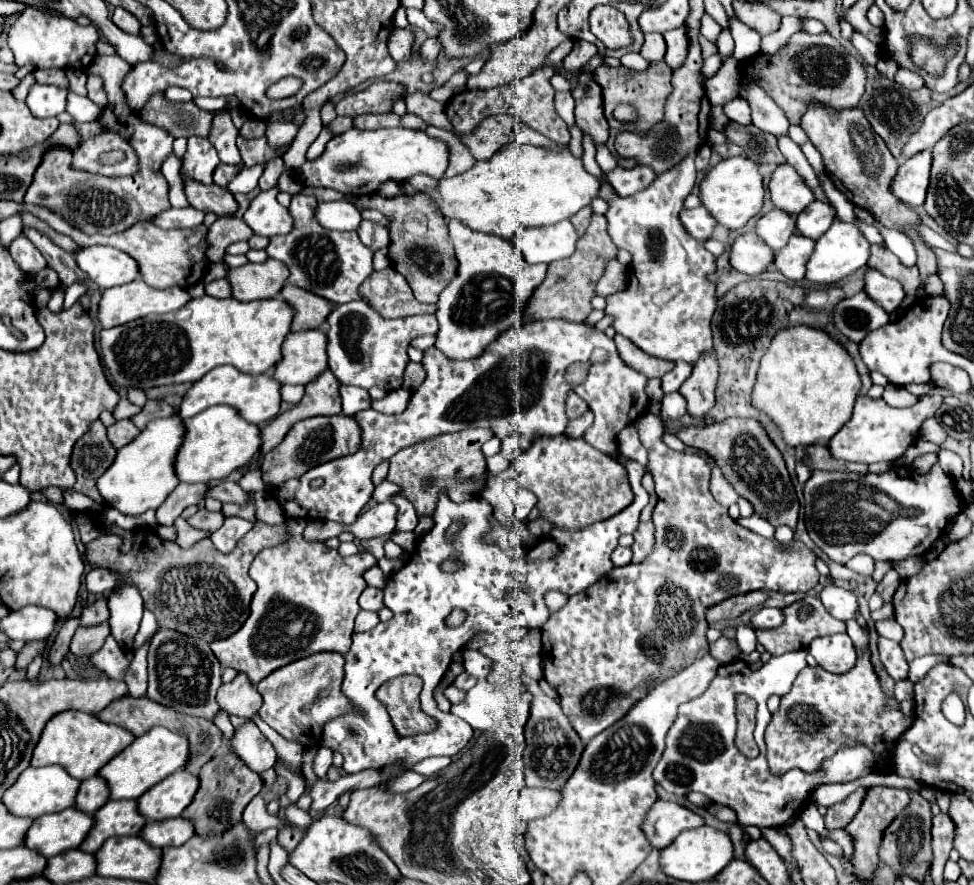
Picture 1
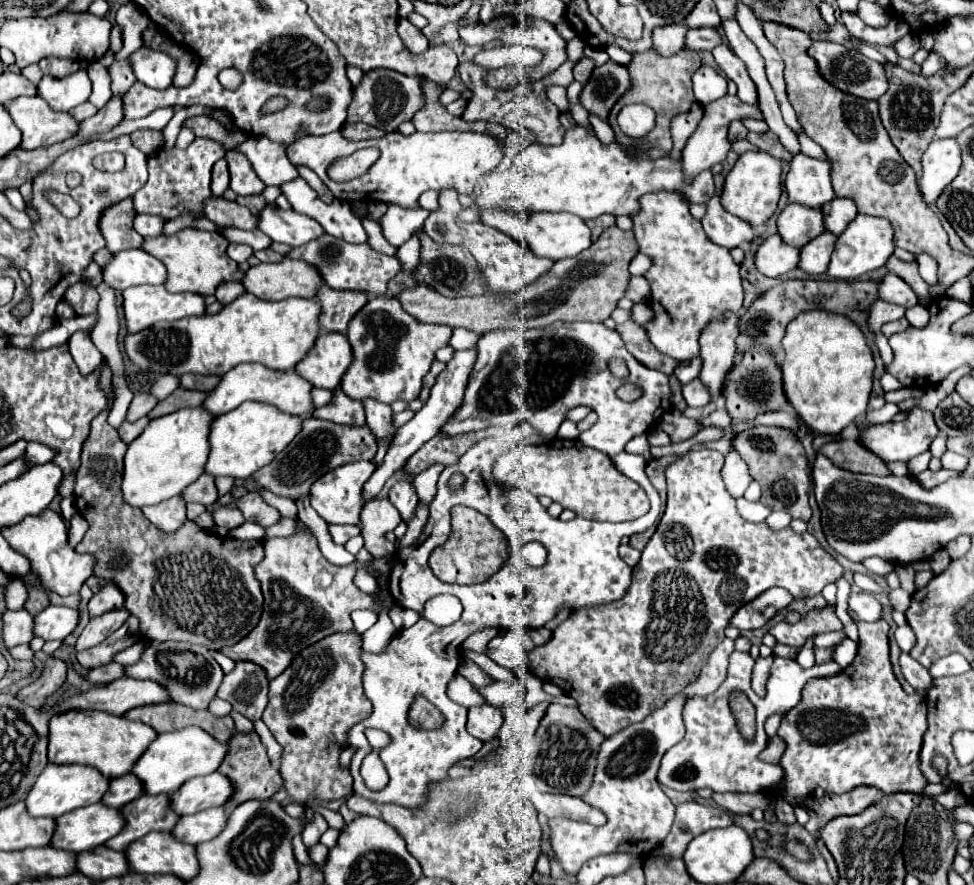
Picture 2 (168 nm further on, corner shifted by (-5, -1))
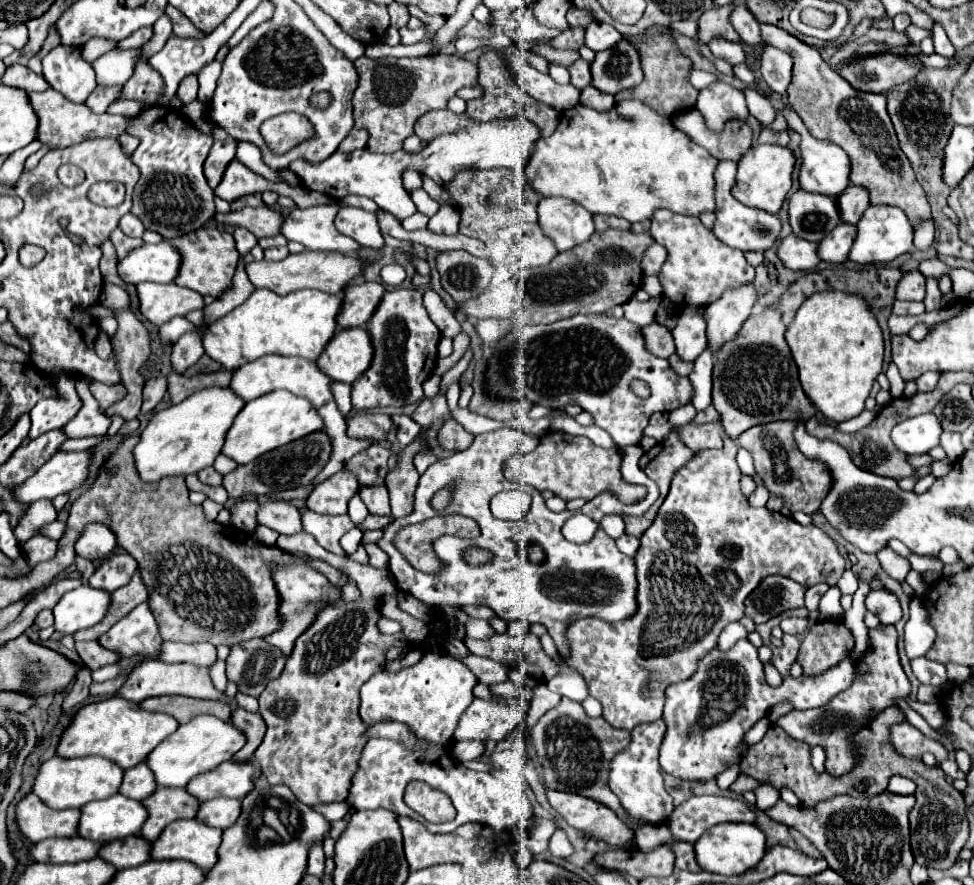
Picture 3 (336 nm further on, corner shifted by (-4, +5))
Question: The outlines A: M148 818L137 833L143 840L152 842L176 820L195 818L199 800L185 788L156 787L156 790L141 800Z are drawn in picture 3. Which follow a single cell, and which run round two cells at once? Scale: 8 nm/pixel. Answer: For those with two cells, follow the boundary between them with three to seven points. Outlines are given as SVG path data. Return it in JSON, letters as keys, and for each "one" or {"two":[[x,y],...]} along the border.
{"A":"one"}

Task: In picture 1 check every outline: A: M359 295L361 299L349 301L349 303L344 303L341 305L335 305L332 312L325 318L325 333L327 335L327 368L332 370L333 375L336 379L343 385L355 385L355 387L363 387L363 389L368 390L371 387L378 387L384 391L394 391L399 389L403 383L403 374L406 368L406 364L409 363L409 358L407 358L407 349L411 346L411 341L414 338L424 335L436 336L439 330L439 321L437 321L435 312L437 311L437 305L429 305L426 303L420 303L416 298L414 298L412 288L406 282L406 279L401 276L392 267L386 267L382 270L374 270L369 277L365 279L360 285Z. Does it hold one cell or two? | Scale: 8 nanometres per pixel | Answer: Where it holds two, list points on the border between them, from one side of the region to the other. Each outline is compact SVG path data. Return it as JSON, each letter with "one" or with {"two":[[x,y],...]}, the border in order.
{"A":{"two":[[361,299],[381,316],[385,317],[394,318],[425,312],[434,314]]}}

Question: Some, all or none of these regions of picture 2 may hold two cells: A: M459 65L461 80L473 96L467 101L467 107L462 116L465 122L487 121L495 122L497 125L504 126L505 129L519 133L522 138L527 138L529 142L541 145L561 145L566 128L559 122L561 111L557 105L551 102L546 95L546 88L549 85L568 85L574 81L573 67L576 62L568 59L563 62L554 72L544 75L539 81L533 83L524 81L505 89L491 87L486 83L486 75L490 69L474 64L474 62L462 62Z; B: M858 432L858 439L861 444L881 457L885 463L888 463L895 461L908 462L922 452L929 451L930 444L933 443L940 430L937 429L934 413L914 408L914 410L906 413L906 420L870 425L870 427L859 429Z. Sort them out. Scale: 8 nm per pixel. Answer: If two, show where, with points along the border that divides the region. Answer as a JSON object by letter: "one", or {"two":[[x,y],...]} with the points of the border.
{"A":"one","B":"one"}

